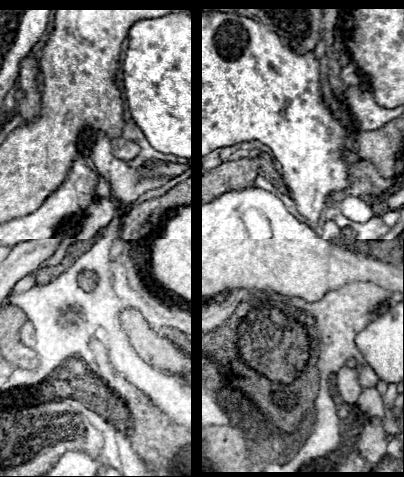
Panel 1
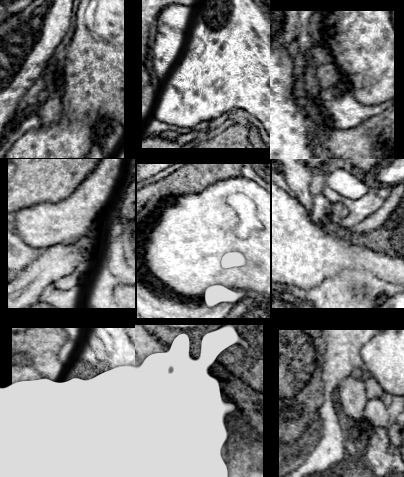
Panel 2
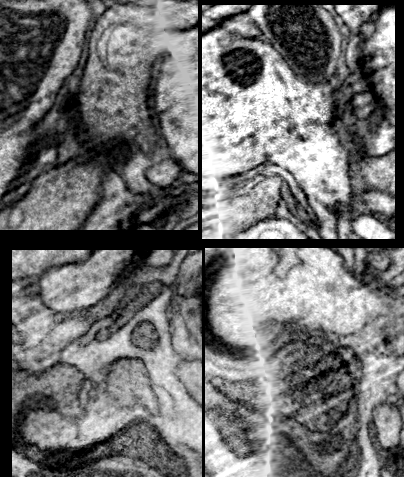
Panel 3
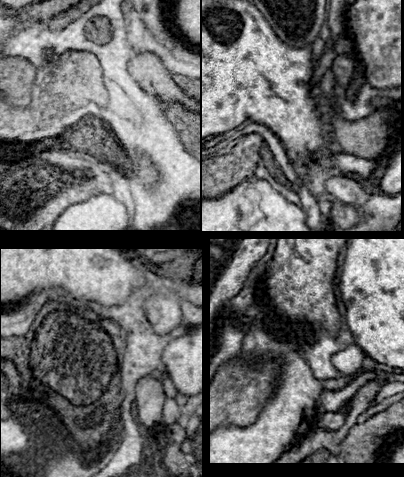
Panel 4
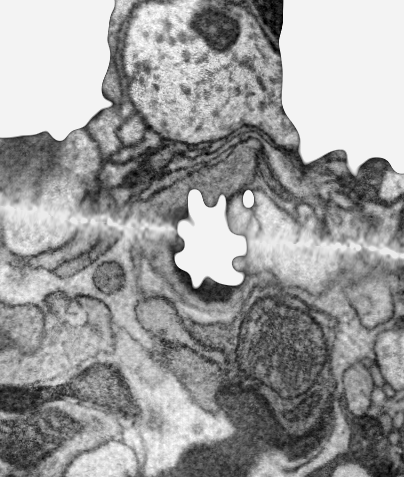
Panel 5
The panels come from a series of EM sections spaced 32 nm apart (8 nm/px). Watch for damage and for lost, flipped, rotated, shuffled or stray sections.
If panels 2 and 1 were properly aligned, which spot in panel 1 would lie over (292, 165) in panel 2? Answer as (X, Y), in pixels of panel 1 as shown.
(304, 191)

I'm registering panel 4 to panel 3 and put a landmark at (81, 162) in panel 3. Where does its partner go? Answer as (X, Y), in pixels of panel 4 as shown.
(267, 348)

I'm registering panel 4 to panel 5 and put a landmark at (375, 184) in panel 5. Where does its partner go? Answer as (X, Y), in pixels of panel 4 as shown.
(379, 177)

